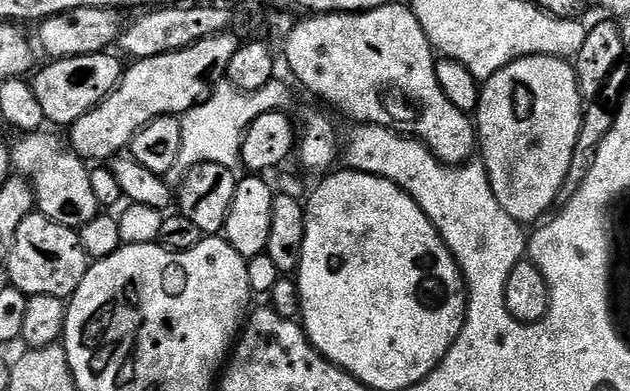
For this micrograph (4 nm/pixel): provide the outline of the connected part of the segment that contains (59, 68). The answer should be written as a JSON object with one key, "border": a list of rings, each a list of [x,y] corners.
{"border":[[[103,52],[50,60],[45,63],[47,66],[42,71],[39,69],[33,75],[32,85],[36,100],[40,100],[40,108],[44,108],[47,123],[55,122],[58,126],[69,128],[76,120],[80,120],[80,116],[99,106],[117,88],[118,81],[122,78],[124,62],[121,62],[123,59],[117,53],[115,54]]]}

